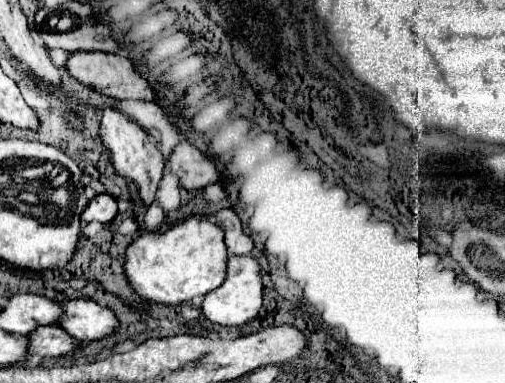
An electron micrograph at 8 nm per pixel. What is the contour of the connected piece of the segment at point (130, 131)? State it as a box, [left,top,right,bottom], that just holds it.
[100,108,164,206]

